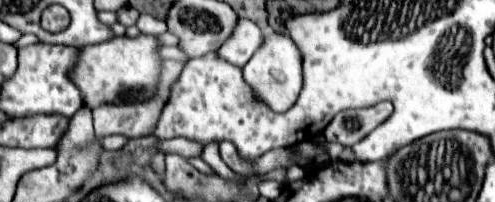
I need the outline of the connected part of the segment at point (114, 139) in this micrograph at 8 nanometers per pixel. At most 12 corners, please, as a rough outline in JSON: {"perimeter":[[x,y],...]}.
{"perimeter":[[125,136],[99,138],[105,150],[119,150],[129,142]]}

